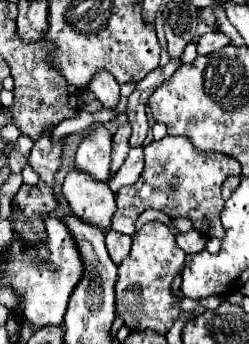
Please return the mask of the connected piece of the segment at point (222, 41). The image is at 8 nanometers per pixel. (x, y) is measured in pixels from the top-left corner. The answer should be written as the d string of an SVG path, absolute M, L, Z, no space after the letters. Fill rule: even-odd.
M220 30L208 32L208 34L200 36L200 40L198 40L198 54L210 54L210 52L216 52L216 50L228 46L230 42L232 42L230 36L222 34Z

